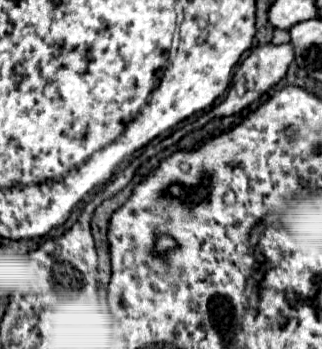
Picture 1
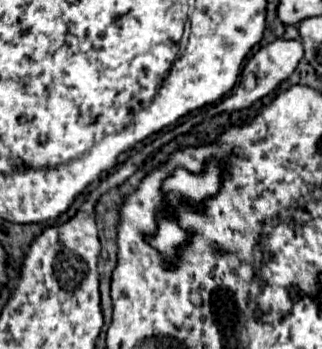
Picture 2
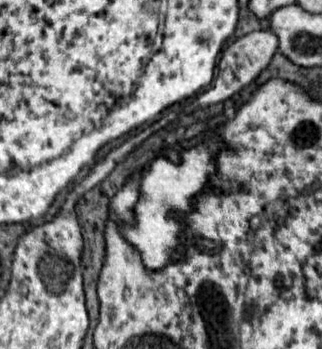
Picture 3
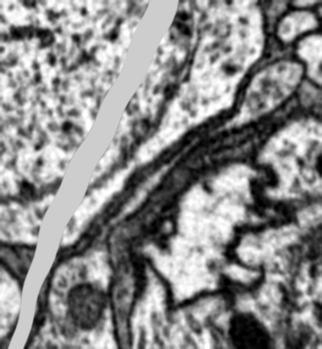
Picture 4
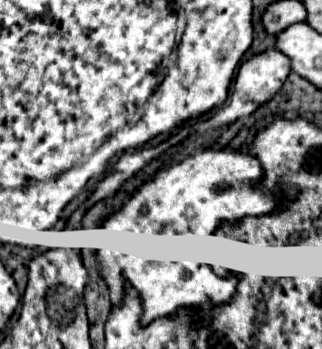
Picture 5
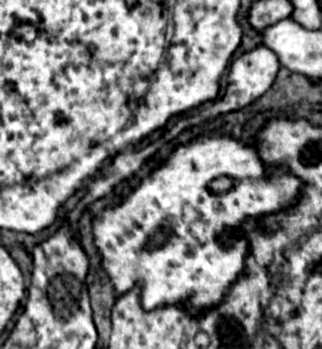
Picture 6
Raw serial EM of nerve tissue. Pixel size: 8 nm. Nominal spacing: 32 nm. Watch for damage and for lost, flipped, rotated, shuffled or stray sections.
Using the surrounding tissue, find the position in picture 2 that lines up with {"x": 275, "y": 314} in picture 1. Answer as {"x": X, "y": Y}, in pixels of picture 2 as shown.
{"x": 277, "y": 309}

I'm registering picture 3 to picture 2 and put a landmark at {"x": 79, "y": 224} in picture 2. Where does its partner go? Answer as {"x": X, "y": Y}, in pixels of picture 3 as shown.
{"x": 62, "y": 223}

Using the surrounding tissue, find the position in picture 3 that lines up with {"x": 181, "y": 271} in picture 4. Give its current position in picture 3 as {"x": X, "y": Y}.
{"x": 148, "y": 243}

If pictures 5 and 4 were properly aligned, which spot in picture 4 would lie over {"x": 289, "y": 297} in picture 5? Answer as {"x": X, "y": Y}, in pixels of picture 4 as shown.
{"x": 320, "y": 279}

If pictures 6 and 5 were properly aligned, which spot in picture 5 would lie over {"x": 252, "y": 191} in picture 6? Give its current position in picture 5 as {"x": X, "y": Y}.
{"x": 254, "y": 195}

